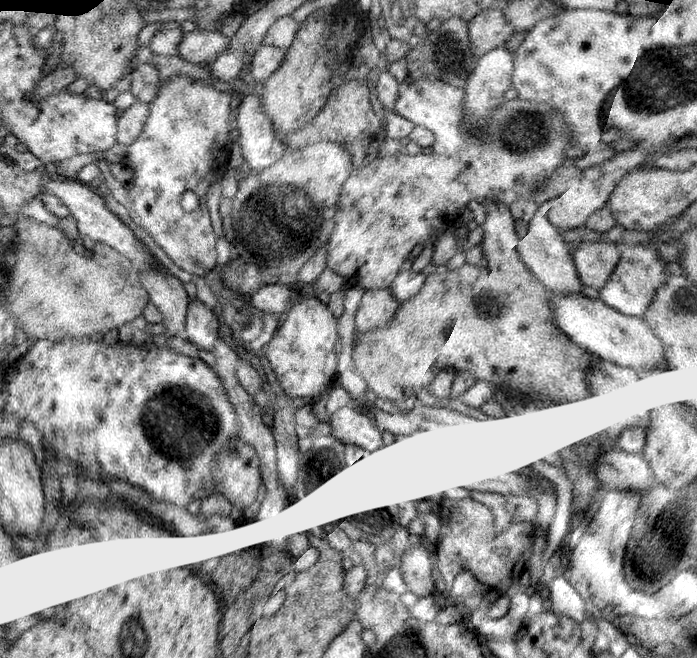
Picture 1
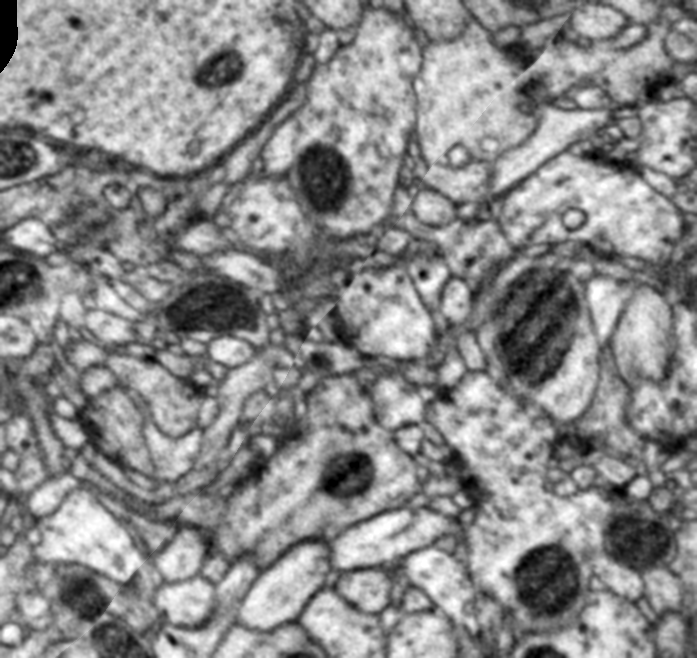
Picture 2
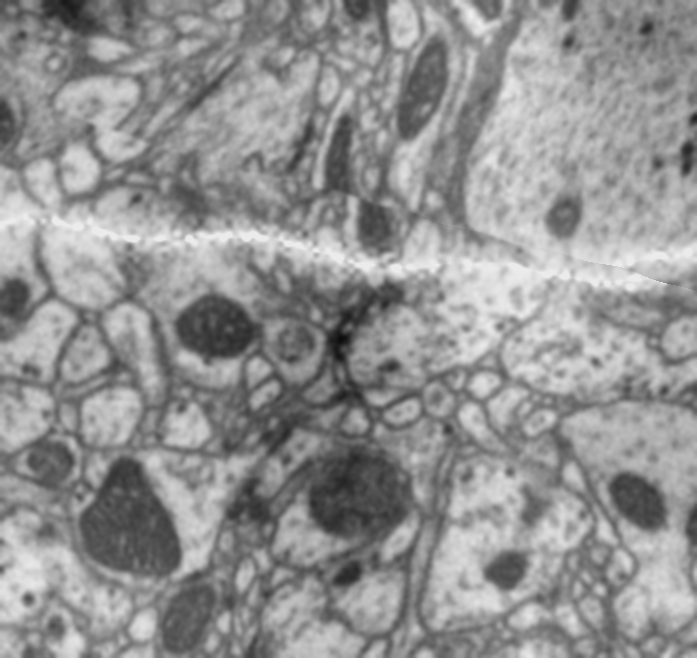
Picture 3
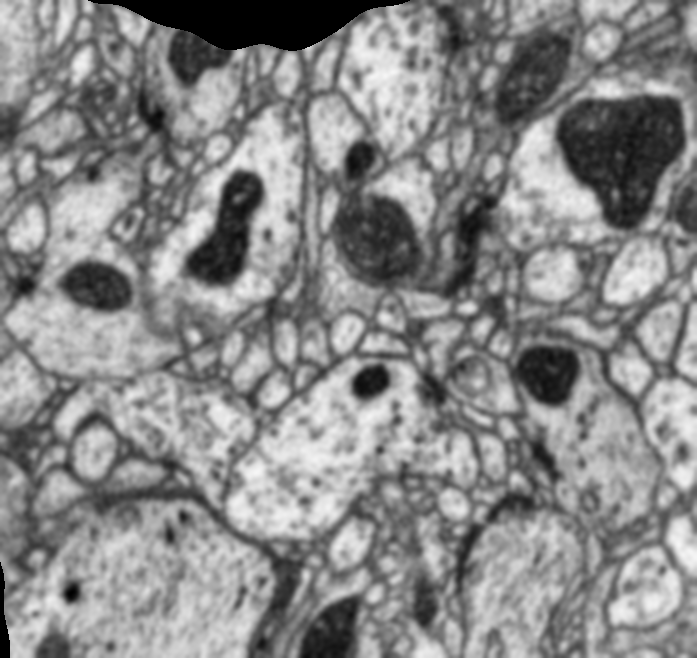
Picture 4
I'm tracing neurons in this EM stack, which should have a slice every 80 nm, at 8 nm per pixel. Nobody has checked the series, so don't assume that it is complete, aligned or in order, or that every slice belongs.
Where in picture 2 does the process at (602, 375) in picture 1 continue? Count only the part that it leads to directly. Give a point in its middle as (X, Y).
(181, 653)

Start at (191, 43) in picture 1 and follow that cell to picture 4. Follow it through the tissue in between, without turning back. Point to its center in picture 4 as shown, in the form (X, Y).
(288, 74)

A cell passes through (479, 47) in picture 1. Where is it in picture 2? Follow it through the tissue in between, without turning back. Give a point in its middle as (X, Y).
(662, 590)

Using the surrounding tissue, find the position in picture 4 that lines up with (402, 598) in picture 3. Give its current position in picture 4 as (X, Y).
(316, 132)

